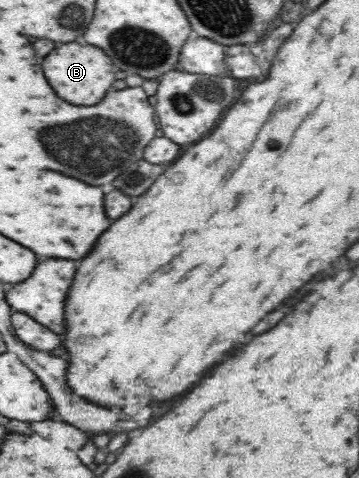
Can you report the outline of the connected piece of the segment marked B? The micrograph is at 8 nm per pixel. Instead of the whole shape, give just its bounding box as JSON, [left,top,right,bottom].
[41,43,127,105]

